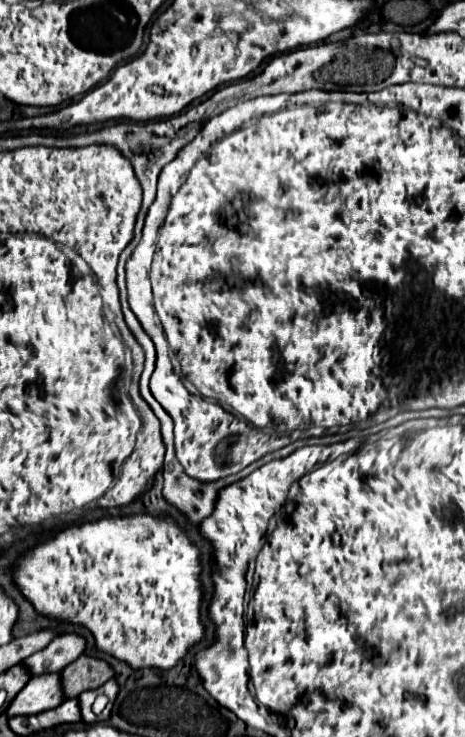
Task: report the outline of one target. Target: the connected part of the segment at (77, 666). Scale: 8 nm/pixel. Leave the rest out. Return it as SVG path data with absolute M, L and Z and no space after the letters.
M81 655L77 661L67 665L61 673L63 673L61 675L63 691L67 697L79 697L87 689L101 687L105 681L109 681L115 675L115 671L111 671L111 665L107 661L89 655Z

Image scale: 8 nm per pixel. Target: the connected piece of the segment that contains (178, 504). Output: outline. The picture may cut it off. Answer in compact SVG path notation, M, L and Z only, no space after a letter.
M149 367L143 369L141 381L139 381L139 389L141 389L141 395L145 397L145 401L153 407L155 415L157 415L159 421L161 421L163 443L165 443L165 447L167 447L167 453L165 453L165 467L163 467L163 497L165 497L167 503L171 503L171 505L187 519L187 523L195 525L195 523L201 523L207 515L211 515L213 503L215 503L215 499L217 499L217 491L219 491L221 487L233 483L233 481L239 481L239 479L245 477L247 473L243 471L243 473L231 475L231 477L227 477L227 479L217 479L215 483L199 483L197 479L191 479L191 477L183 471L183 467L179 467L179 461L175 459L175 451L173 451L173 421L171 421L171 417L167 415L167 411L159 405L159 401L157 401L157 399L151 395L151 391L149 391L149 377L151 377L151 373L153 373L153 369L149 369Z

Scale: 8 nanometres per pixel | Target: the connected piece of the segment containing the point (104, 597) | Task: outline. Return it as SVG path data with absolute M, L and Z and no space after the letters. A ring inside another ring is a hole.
M133 515L99 519L61 531L57 537L27 551L17 561L13 577L37 613L87 627L101 651L137 669L171 669L193 643L203 639L203 625L199 621L199 573L199 549L191 545L173 519Z

